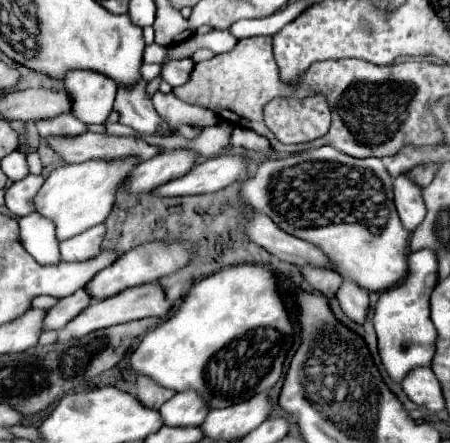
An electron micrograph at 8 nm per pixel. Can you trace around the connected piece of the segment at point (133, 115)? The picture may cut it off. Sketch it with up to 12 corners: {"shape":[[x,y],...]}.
{"shape":[[148,80],[118,86],[120,124],[140,134],[166,132],[152,108]]}

